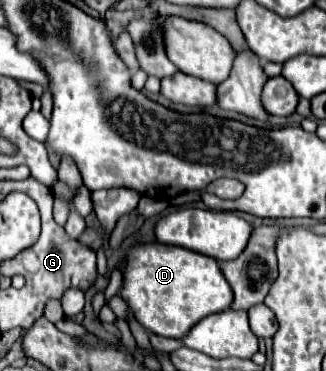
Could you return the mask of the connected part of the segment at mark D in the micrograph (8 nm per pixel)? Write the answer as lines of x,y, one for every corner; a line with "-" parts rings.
161,242
135,244
127,250
119,270
123,276
119,294
133,310
137,322
165,338
183,338
201,318
227,310
231,304
231,288
219,272
219,262
181,246

